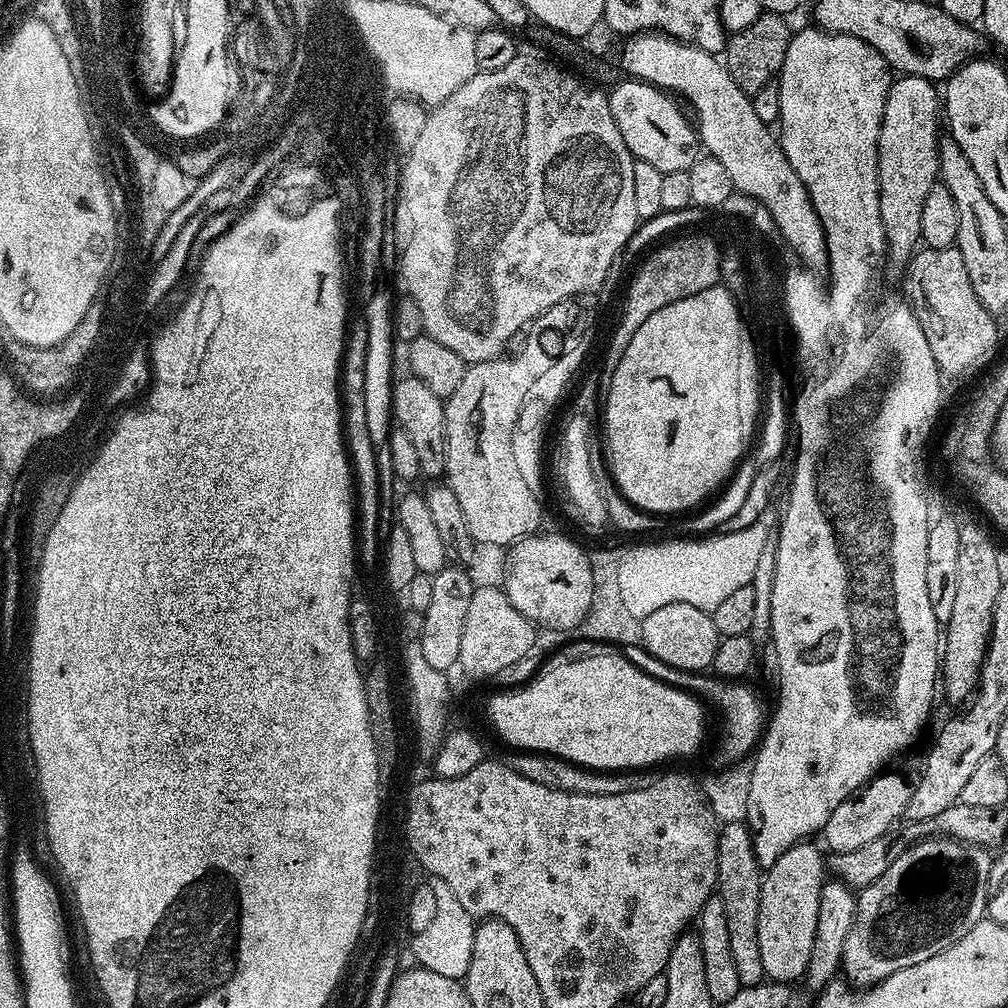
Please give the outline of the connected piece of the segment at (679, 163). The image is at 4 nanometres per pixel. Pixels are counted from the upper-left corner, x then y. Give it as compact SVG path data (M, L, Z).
M624 78L611 85L608 92L610 114L614 118L614 126L618 126L618 134L622 134L622 142L630 150L633 158L642 162L650 162L650 166L658 166L660 172L687 172L698 158L698 133L686 117L680 113L677 101L663 88L655 88L644 80Z

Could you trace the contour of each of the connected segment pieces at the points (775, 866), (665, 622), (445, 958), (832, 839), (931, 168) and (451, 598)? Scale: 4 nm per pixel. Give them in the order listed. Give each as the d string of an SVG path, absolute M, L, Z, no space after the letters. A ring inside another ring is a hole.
M801 842L795 844L790 850L786 850L786 854L782 854L782 858L778 858L778 862L774 862L763 873L764 881L762 882L762 898L760 899L760 905L758 906L758 947L762 953L762 970L765 977L769 981L777 984L791 985L792 980L800 980L803 977L804 972L808 969L808 963L810 962L810 949L814 946L814 929L818 926L818 900L822 894L822 886L826 879L826 856L825 853L820 853L818 849L812 845L812 842Z
M674 602L646 614L641 622L642 636L640 644L660 664L668 668L677 668L680 672L700 672L711 669L714 654L721 642L719 630L714 626L711 615L698 606L686 602Z
M431 877L427 884L436 905L432 908L432 917L417 932L415 929L411 937L410 949L412 948L412 956L416 959L413 961L421 968L434 970L434 974L463 981L465 974L470 970L470 958L474 954L477 921L470 914L466 914L458 898L454 898L454 890L450 890L450 886L442 882L442 878Z
M884 770L873 780L868 781L859 792L846 797L842 806L830 814L826 826L822 829L822 837L829 844L832 852L858 850L858 846L866 846L866 842L874 842L882 834L892 831L901 823L906 806L910 802L913 785L900 772Z
M897 75L888 85L878 134L880 209L891 259L907 261L921 243L922 205L940 174L940 128L942 132L942 96L937 85L921 76Z
M446 566L441 572L432 577L434 587L430 590L430 606L422 614L421 644L423 657L427 665L434 666L435 670L451 673L460 662L462 650L462 629L466 626L466 610L470 610L470 598L474 594L476 585L468 576L467 567Z

